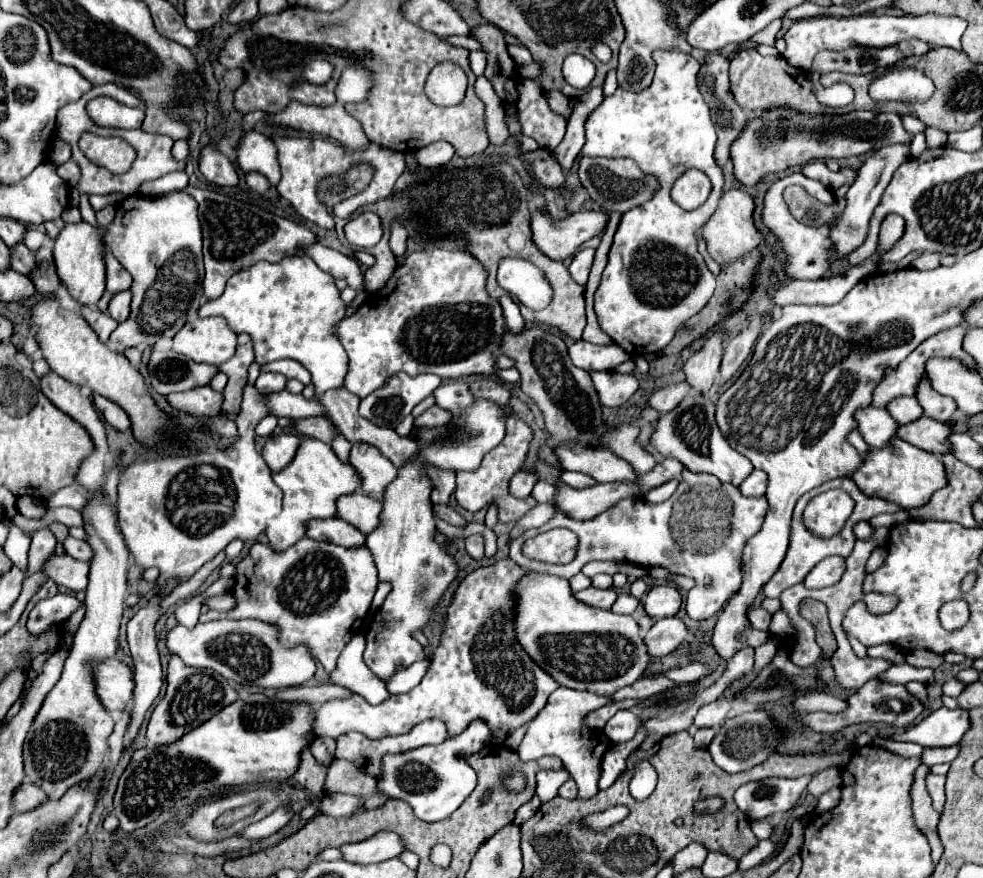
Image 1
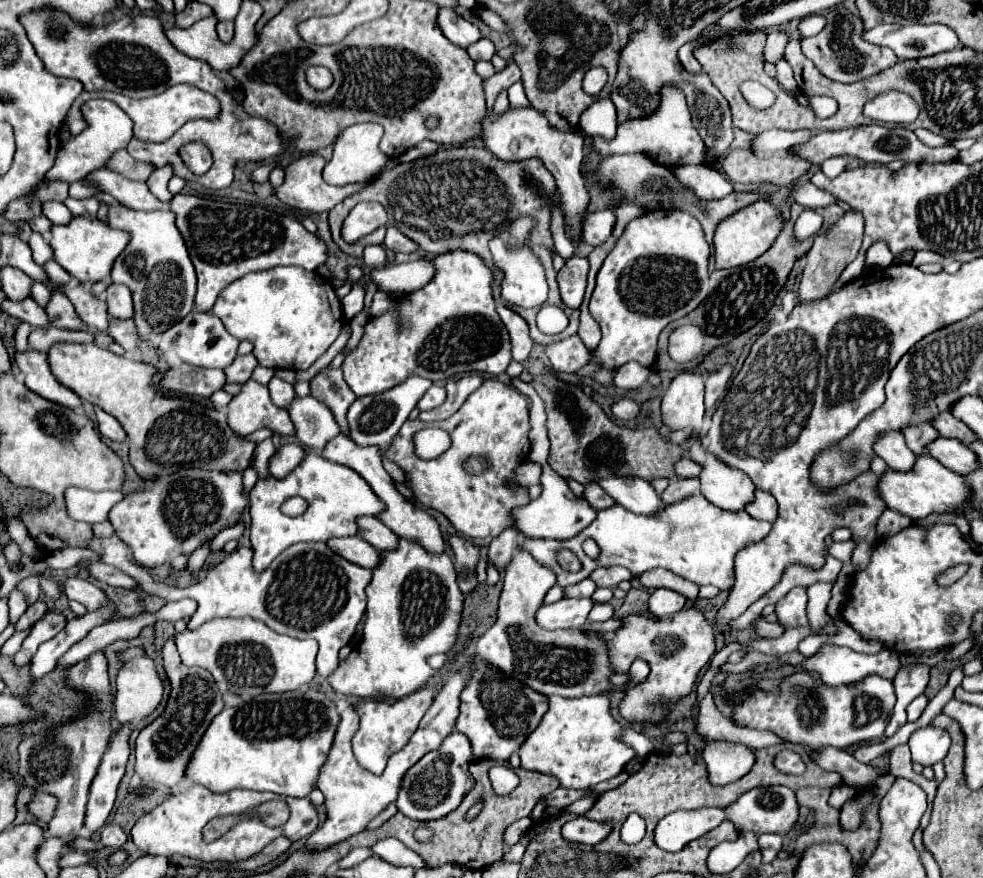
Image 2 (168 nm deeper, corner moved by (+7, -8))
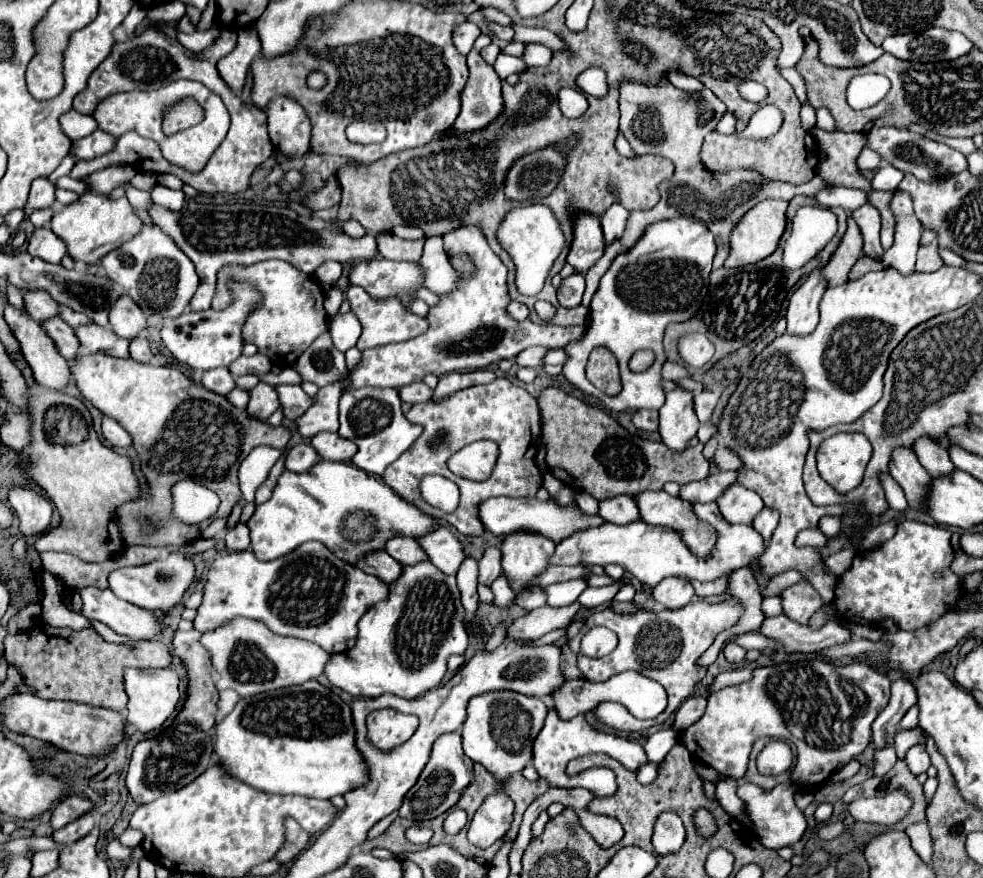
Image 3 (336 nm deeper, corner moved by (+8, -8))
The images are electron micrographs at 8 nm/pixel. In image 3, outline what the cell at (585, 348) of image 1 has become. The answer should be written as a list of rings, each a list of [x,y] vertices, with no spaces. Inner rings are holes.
[[[465,226],[443,236],[443,248],[447,256],[467,254],[473,262],[473,276],[463,278],[457,272],[457,288],[439,294],[439,304],[429,308],[429,330],[419,338],[369,348],[363,352],[359,364],[349,372],[353,388],[401,388],[413,382],[421,382],[423,376],[443,376],[459,370],[479,370],[501,360],[515,360],[519,352],[533,346],[545,346],[549,350],[563,350],[571,342],[579,342],[585,334],[585,326],[555,326],[533,324],[531,320],[515,322],[507,312],[507,268],[499,256],[489,248],[479,228]]]

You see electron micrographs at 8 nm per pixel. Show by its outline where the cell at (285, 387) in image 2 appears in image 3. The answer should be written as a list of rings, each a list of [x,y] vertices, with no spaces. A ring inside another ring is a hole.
[[[279,384],[279,386],[275,386],[275,390],[279,394],[279,402],[281,402],[283,414],[289,420],[295,420],[297,416],[301,416],[313,404],[313,398],[309,398],[301,390],[301,386],[295,386],[295,384]]]

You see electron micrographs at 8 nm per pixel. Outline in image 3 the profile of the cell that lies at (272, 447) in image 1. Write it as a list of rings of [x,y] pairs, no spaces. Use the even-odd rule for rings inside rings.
[[[297,444],[285,454],[285,470],[289,472],[307,472],[313,464],[317,464],[317,452],[313,452],[311,444]]]

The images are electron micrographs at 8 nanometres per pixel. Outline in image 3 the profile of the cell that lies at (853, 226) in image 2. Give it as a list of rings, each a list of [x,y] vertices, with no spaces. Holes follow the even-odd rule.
[[[823,266],[811,270],[803,284],[789,298],[787,308],[787,330],[793,334],[807,334],[819,322],[819,302],[827,290],[827,280],[823,276]]]

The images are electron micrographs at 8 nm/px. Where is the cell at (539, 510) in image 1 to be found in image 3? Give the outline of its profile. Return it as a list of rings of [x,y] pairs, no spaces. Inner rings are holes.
[[[489,546],[483,552],[483,558],[479,560],[479,584],[491,586],[491,582],[501,574],[501,548]]]

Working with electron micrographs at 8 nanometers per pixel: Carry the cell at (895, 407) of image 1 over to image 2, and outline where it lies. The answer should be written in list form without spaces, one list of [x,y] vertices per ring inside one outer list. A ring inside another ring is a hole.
[[[922,422],[922,424],[918,424],[918,426],[908,426],[908,428],[902,430],[902,434],[904,434],[904,438],[906,438],[908,448],[910,448],[916,456],[928,454],[928,452],[926,452],[926,446],[938,438],[938,430],[936,430],[932,424],[928,424],[928,422]]]

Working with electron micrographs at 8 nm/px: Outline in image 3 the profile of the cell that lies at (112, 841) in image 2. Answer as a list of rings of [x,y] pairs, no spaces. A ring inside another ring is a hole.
[[[129,828],[129,830],[125,830],[117,840],[119,840],[123,846],[139,846],[139,844],[141,844],[141,834],[135,832],[133,828]]]

